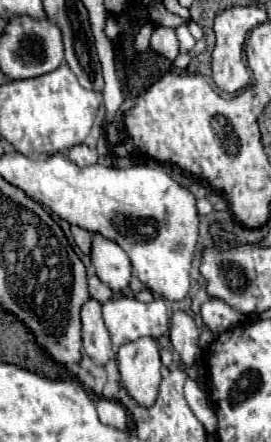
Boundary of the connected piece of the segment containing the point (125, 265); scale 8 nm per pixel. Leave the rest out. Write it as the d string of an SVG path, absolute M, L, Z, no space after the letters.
M93 232L93 246L91 246L91 262L97 270L101 282L105 282L111 290L123 290L131 278L131 262L125 250L105 238L99 232Z

